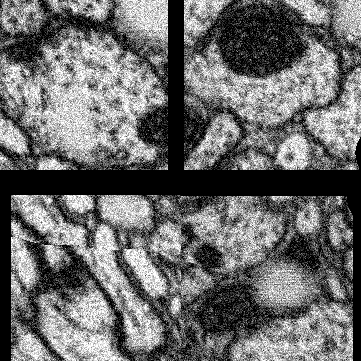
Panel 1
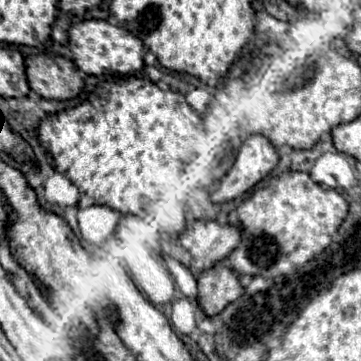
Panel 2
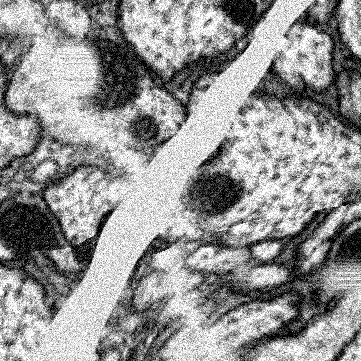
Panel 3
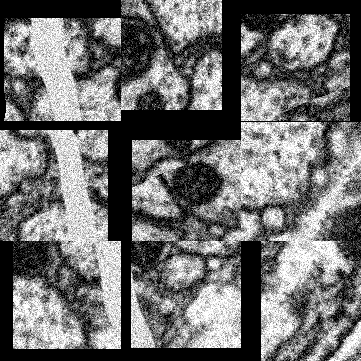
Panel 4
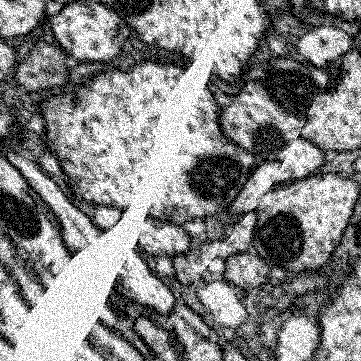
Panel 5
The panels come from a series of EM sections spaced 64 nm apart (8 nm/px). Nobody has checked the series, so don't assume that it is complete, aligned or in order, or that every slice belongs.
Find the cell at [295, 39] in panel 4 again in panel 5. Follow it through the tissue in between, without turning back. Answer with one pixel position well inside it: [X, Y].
[90, 32]

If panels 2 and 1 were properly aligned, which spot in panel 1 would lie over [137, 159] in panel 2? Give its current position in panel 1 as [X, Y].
[98, 115]

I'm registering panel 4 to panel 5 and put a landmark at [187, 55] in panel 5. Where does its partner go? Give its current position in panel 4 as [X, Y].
[197, 34]

